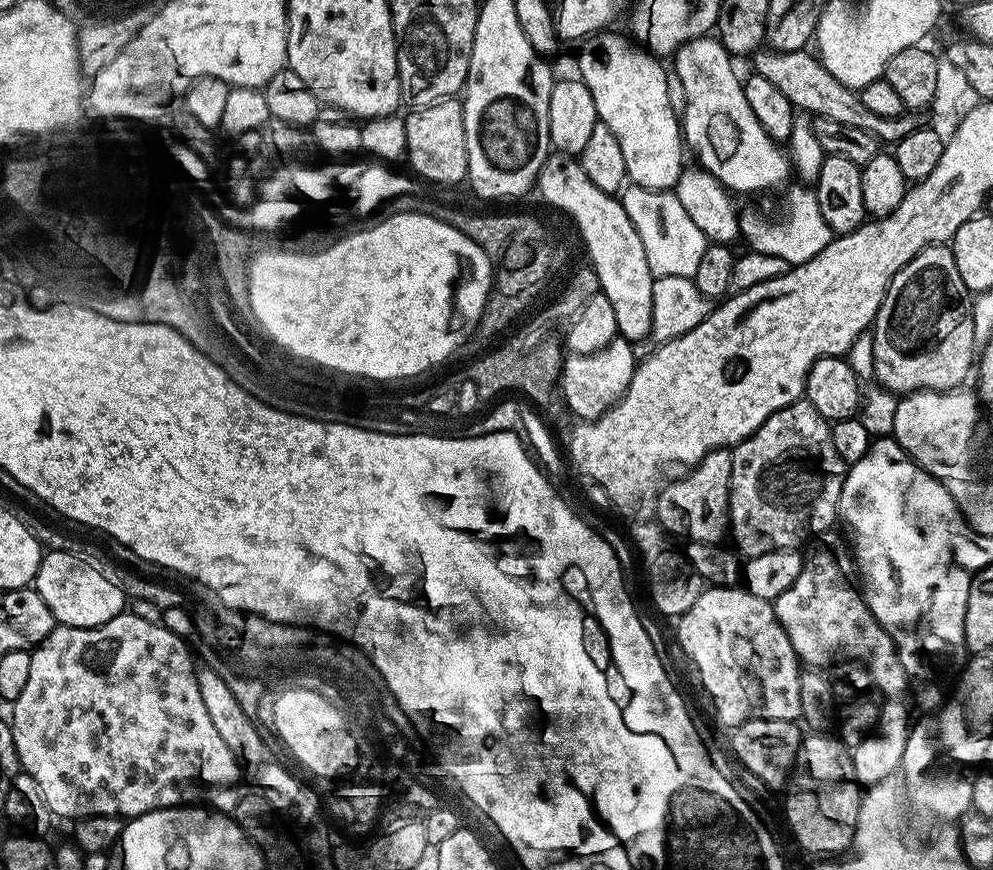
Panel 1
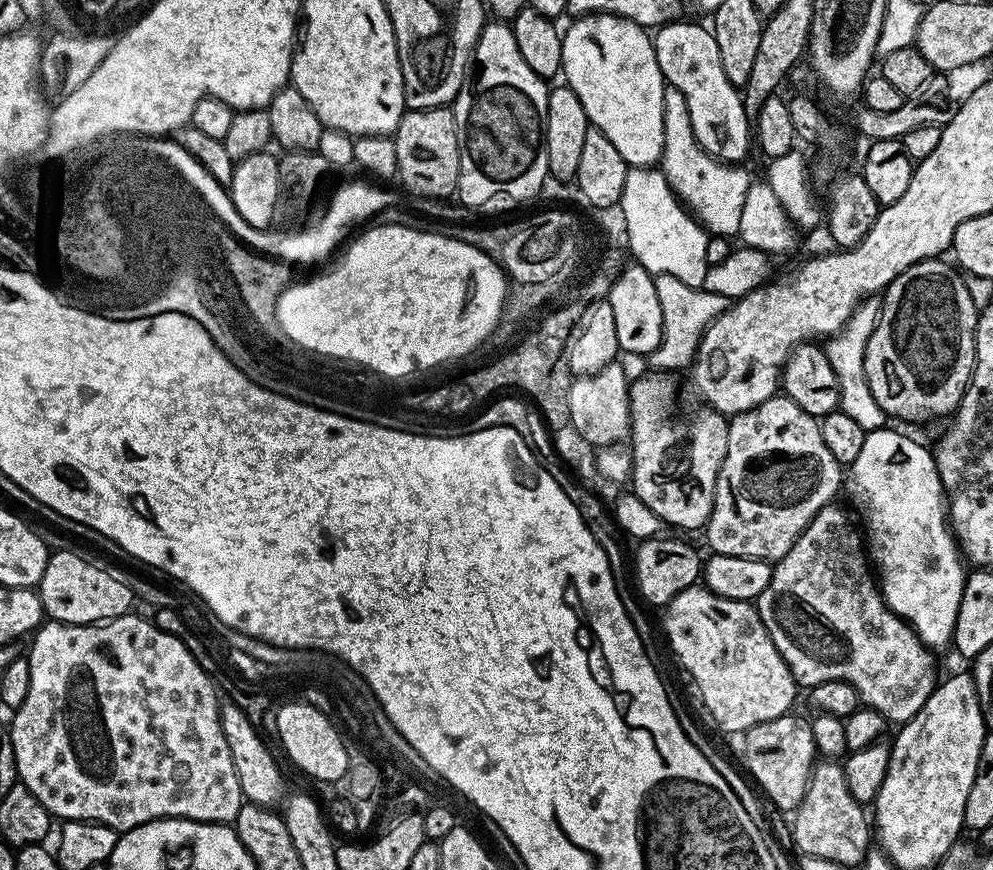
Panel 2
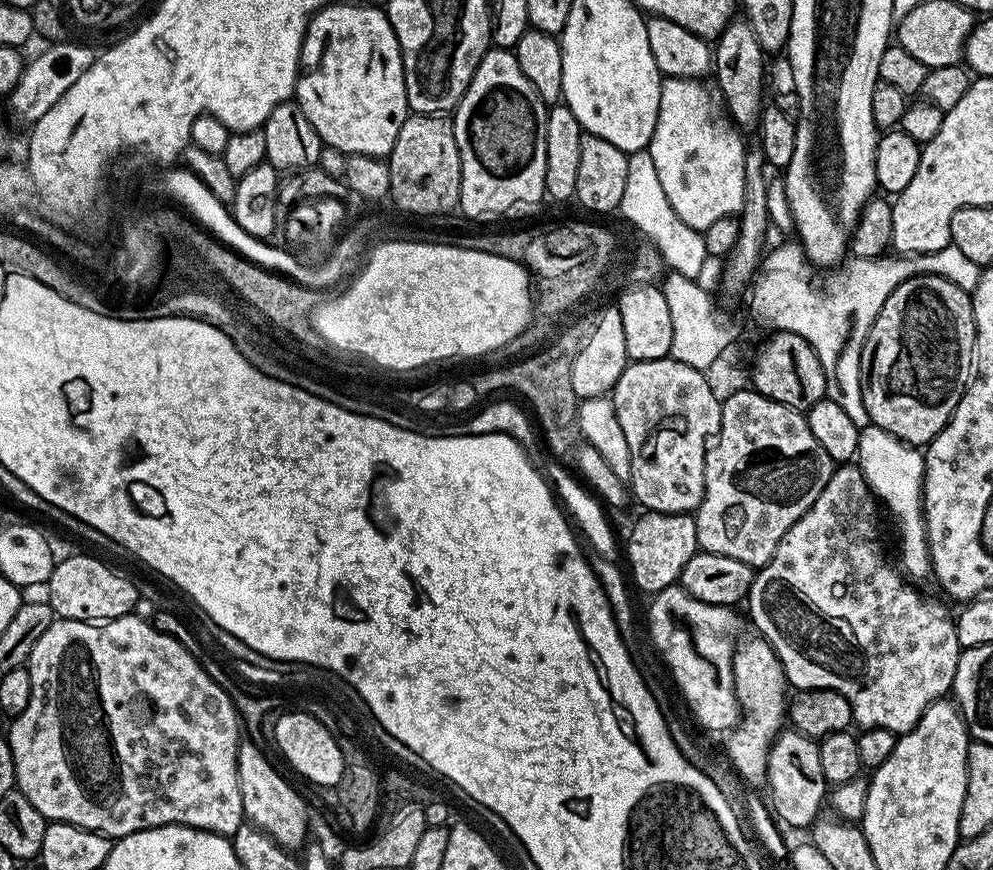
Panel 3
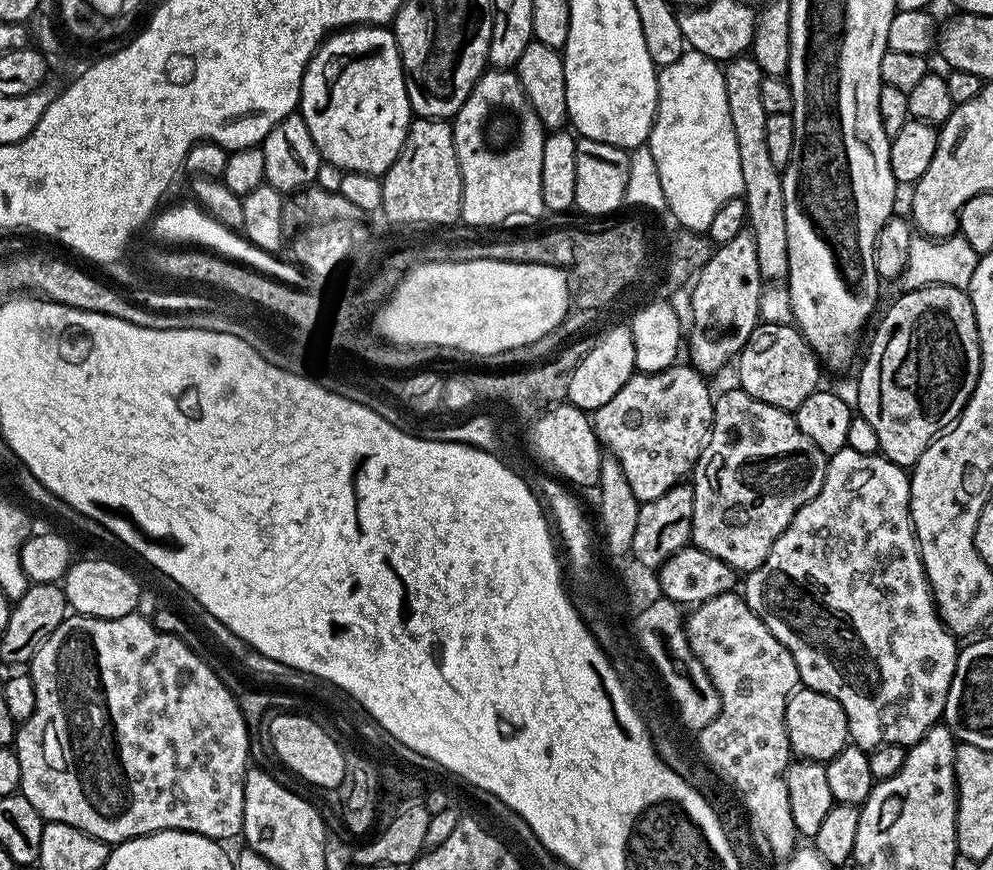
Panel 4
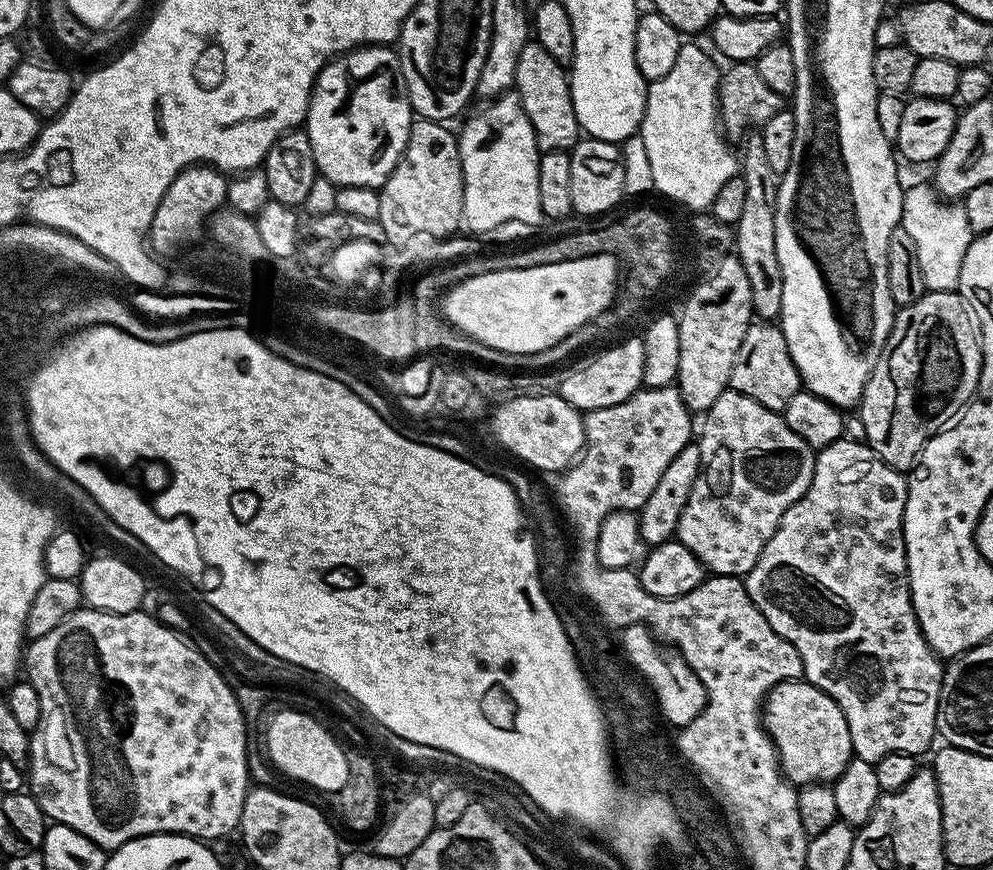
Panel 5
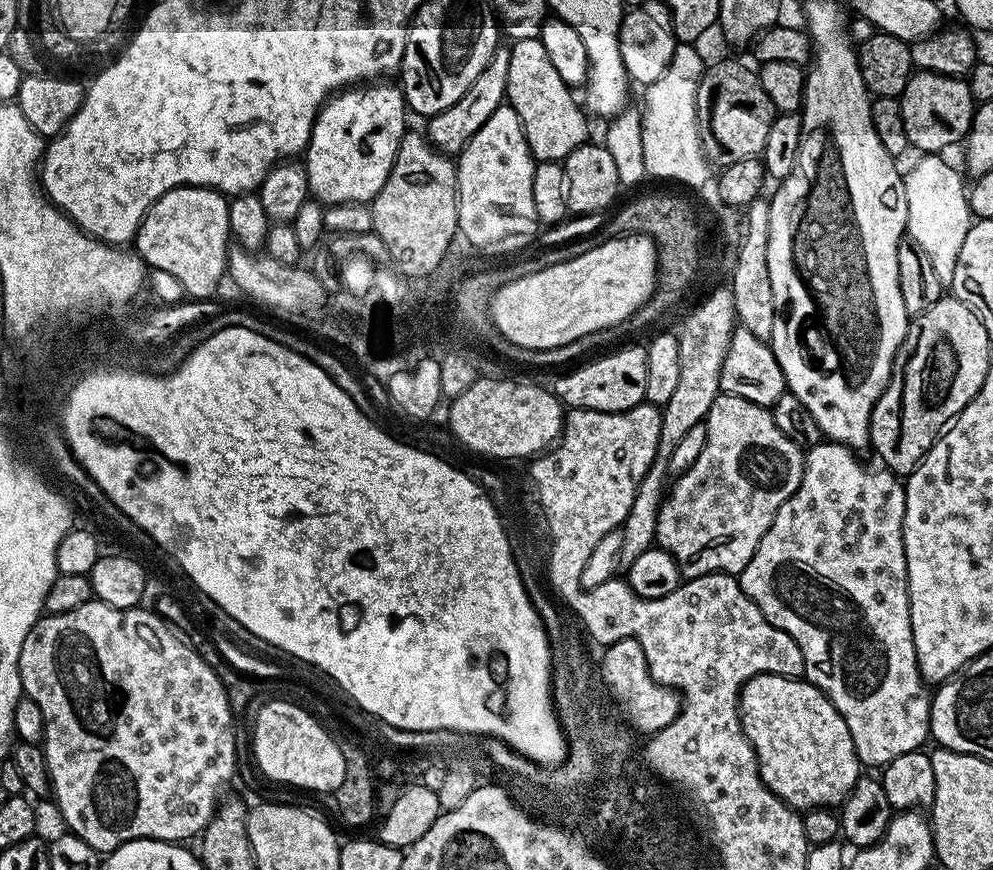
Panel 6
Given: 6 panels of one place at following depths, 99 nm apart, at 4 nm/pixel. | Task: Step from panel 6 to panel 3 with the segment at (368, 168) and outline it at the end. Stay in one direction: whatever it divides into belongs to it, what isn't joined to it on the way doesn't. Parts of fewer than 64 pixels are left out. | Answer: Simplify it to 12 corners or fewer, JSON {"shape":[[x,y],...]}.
{"shape":[[387,11],[311,16],[294,100],[327,147],[387,158],[410,115]]}

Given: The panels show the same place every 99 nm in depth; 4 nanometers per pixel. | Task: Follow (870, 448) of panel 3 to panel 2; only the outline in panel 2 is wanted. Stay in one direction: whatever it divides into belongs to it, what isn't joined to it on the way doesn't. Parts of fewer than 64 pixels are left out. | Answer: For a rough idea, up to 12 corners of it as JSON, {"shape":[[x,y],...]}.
{"shape":[[865,432],[842,488],[880,595],[930,650],[966,579],[936,458]]}

